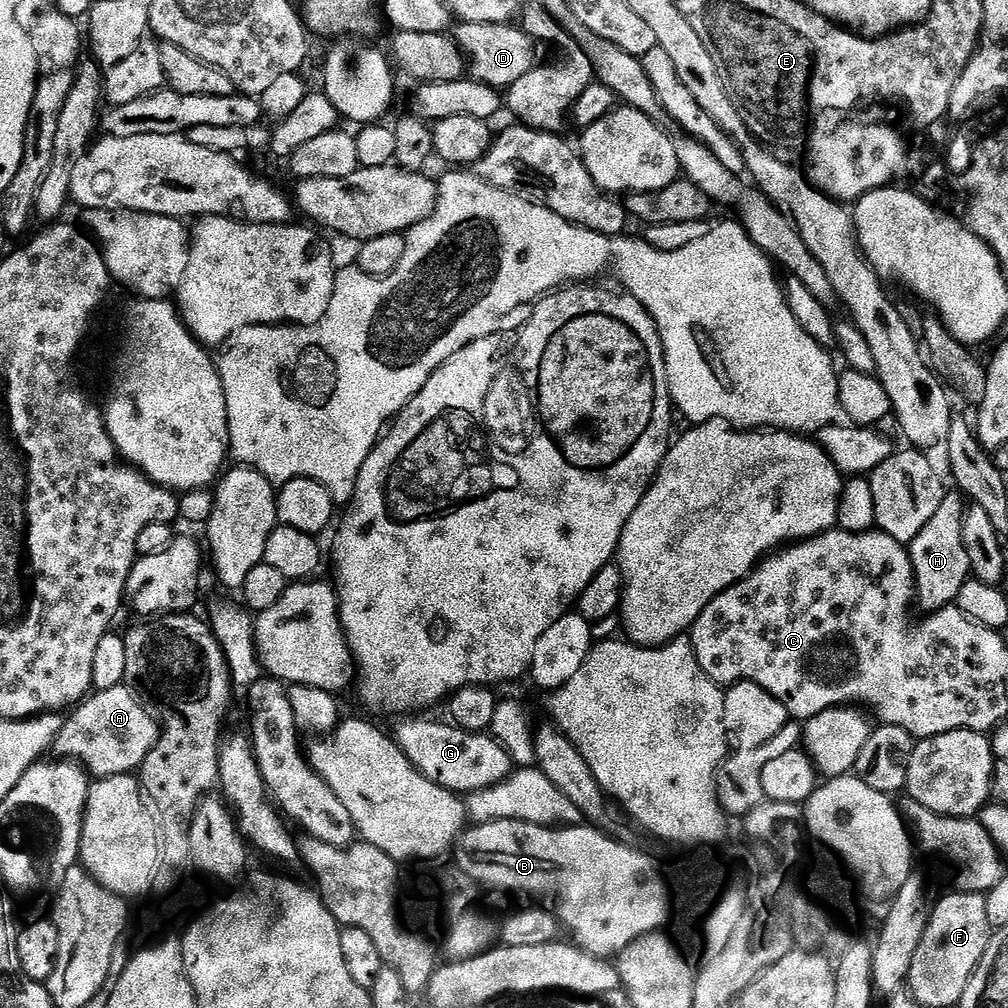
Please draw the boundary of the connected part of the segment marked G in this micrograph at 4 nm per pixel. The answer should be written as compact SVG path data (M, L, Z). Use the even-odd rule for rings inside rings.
M424 718L397 719L400 721L396 724L394 739L397 746L406 754L406 758L410 758L413 766L417 768L423 776L430 778L430 782L434 782L438 786L442 786L446 790L457 794L471 794L494 786L512 774L514 765L512 759L509 757L508 751L506 751L491 734L467 732L459 728L457 724L451 722L445 722L445 724L443 724L440 720L420 719Z

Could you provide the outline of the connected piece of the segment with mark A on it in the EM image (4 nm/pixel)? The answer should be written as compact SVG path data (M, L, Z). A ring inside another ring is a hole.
M119 684L110 690L93 691L83 702L71 709L62 730L56 736L54 752L57 757L67 758L84 765L93 777L127 776L135 773L140 764L150 754L150 750L160 741L161 725L144 709L145 701L131 687Z

